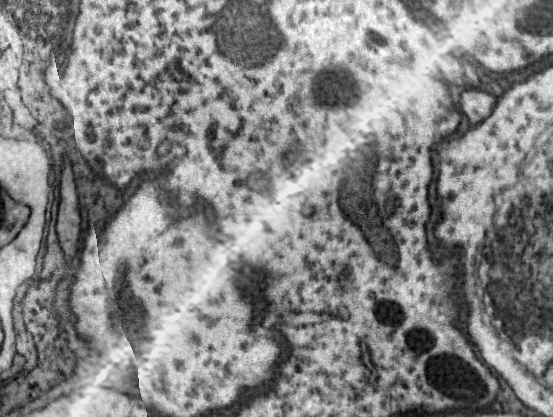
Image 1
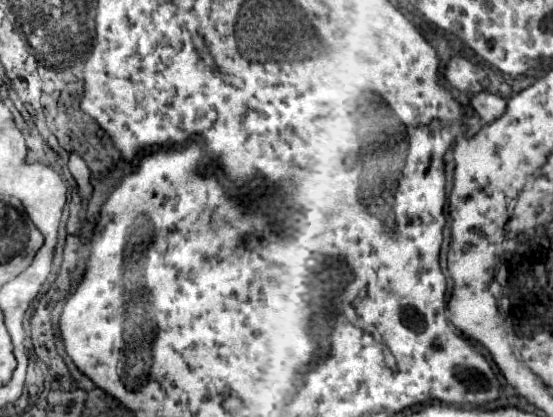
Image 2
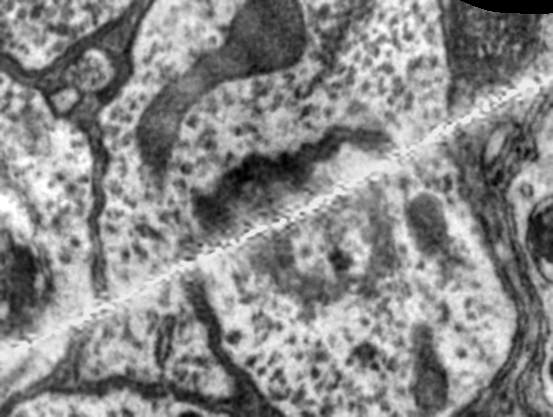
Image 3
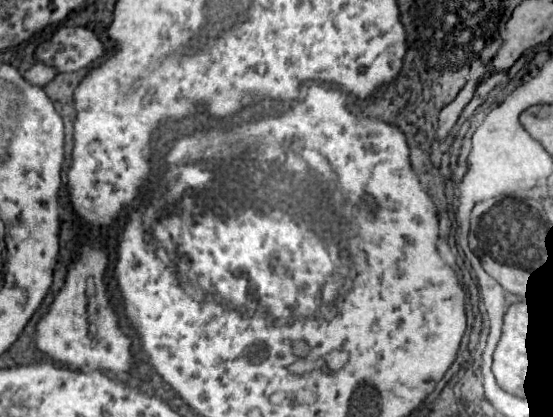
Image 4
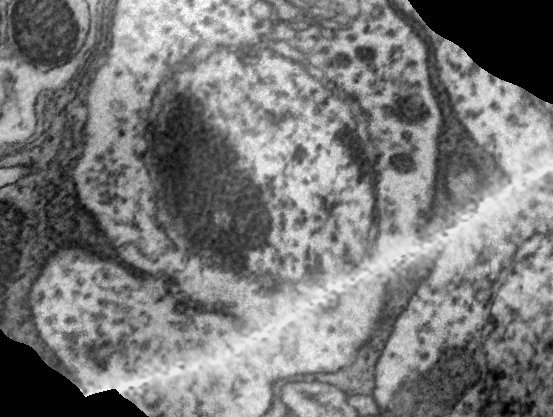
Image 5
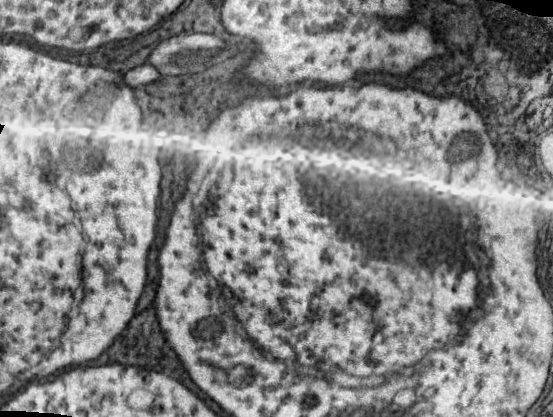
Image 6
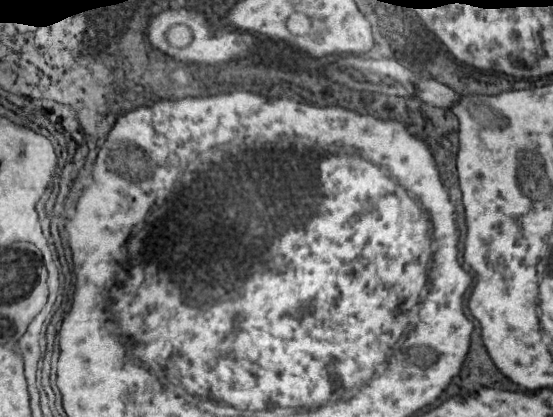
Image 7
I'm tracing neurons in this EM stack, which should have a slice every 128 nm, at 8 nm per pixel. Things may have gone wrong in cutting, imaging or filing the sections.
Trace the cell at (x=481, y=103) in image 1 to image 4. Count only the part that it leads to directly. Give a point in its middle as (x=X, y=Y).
(x=41, y=75)

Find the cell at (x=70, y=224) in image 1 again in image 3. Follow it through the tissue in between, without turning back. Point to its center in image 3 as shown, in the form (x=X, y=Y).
(x=495, y=147)

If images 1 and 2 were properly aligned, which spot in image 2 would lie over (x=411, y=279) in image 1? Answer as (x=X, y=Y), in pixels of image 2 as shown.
(x=429, y=281)

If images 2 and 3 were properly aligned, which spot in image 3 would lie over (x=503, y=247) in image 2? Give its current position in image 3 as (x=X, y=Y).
(x=38, y=244)

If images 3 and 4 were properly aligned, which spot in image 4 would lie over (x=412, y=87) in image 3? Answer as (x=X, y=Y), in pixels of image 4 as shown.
(x=375, y=74)

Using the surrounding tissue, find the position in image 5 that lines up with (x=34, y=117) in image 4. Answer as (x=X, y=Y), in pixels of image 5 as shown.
(x=404, y=375)

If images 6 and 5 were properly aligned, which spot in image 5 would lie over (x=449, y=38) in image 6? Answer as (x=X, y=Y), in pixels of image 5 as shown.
(x=49, y=286)

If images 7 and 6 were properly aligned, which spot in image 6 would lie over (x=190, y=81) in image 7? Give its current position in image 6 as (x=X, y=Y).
(x=412, y=59)

